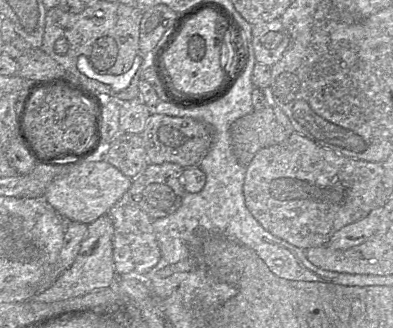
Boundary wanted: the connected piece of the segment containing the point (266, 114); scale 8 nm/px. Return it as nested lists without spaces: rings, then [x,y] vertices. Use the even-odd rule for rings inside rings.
[[[267,106],[232,123],[232,150],[238,162],[248,166],[259,150],[285,141],[293,132],[293,126],[284,112],[276,106]]]

